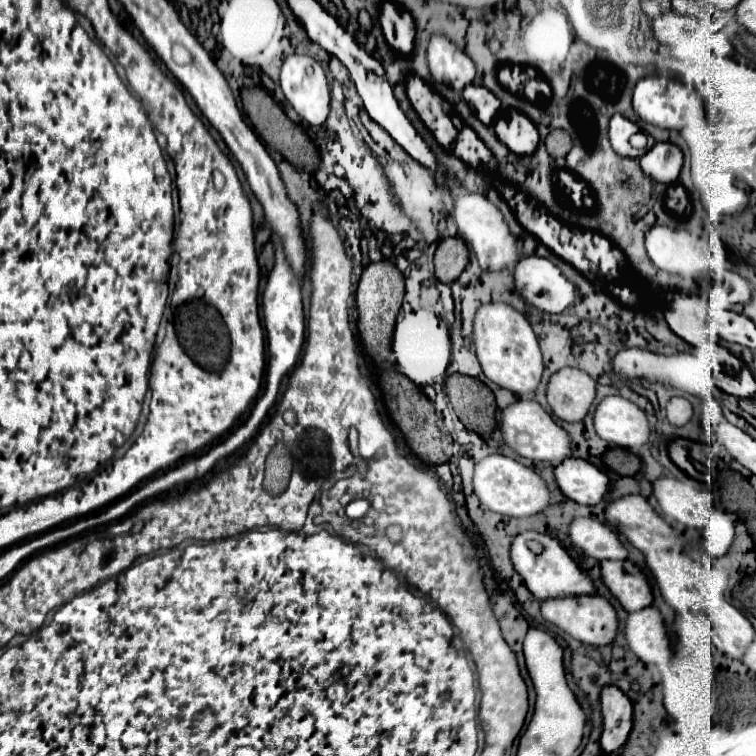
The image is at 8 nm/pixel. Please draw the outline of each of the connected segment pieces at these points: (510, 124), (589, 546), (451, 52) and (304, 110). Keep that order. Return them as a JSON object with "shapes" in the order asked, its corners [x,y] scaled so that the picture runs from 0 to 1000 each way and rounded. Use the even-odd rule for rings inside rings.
{"shapes":[[[[660,149],[655,160],[657,181],[684,205],[700,205],[713,192],[713,176],[705,160],[692,149]]],[[[774,684],[761,687],[753,697],[755,718],[766,726],[771,726],[774,734],[800,742],[800,739],[829,739],[829,729],[821,721],[816,705],[811,705],[806,697],[795,694],[792,689]]],[[[573,46],[565,62],[570,102],[578,110],[591,110],[602,120],[612,120],[628,104],[626,81],[589,46]]],[[[382,73],[372,89],[372,118],[388,144],[414,168],[427,165],[435,142],[422,126],[422,107],[433,110],[425,86],[409,73]]]]}

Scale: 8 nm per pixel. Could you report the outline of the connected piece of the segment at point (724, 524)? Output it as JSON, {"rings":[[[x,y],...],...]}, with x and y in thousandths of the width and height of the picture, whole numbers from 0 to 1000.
{"rings":[[[948,676],[946,684],[935,692],[930,705],[930,726],[935,734],[943,737],[959,737],[967,726],[970,710],[972,710],[972,694],[964,684],[964,679]]]}

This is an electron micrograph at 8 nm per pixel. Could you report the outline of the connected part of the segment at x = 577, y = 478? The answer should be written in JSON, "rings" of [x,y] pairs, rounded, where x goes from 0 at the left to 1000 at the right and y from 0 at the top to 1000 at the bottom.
{"rings":[[[763,604],[747,607],[734,618],[734,634],[739,647],[769,668],[790,668],[808,649],[806,631],[784,612]]]}

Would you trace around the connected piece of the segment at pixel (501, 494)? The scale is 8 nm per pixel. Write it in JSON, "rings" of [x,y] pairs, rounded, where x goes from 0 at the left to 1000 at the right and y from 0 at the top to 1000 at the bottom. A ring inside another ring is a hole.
{"rings":[[[647,602],[639,610],[631,612],[628,618],[628,631],[626,631],[626,644],[628,655],[634,657],[636,668],[644,671],[647,676],[684,684],[684,687],[697,687],[705,681],[718,679],[729,668],[729,655],[724,639],[697,615],[668,604],[668,602]]]}

